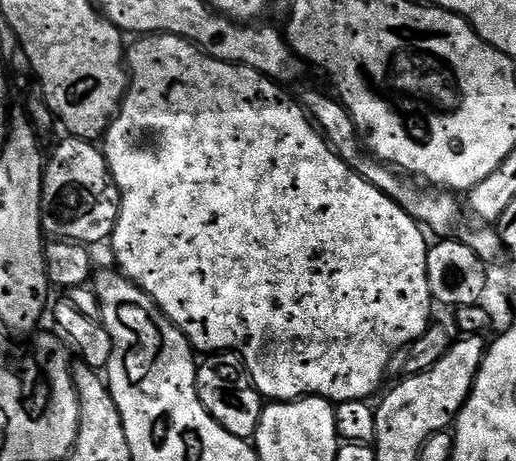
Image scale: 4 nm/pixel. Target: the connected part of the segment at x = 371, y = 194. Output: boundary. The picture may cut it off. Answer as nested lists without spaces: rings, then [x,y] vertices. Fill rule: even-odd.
[[[148,34],[137,40],[140,41],[136,48],[129,47],[126,52],[128,91],[120,111],[113,116],[102,137],[102,151],[120,191],[120,217],[110,237],[112,252],[116,255],[115,267],[161,308],[169,322],[182,330],[197,353],[238,352],[244,359],[252,385],[265,401],[321,396],[323,400],[341,404],[347,400],[372,398],[376,391],[381,391],[384,371],[391,366],[392,359],[394,364],[408,345],[430,327],[428,319],[432,316],[434,301],[428,277],[430,240],[425,229],[389,196],[382,194],[382,190],[370,186],[370,182],[342,162],[314,127],[307,111],[295,99],[288,100],[277,81],[253,68],[205,56],[181,36]]]

